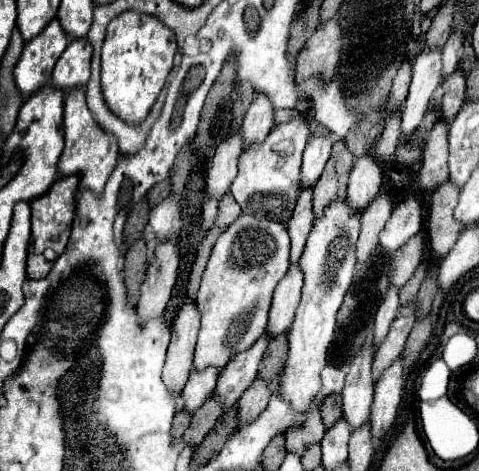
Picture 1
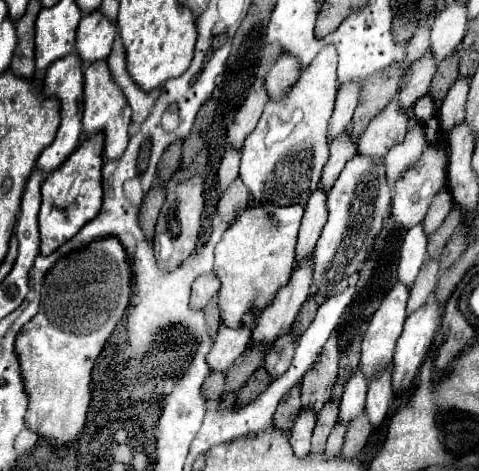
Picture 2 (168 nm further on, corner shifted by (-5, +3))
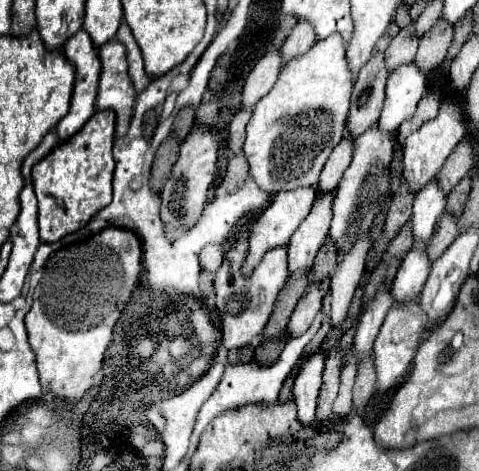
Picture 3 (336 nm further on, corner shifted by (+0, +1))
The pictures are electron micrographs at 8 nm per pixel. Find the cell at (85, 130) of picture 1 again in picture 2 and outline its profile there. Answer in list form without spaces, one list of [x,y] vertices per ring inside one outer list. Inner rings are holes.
[[[106,60],[94,62],[84,70],[84,112],[82,112],[82,132],[84,136],[90,134],[104,134],[104,158],[118,160],[126,146],[128,146],[128,126],[130,126],[130,106],[126,104],[124,94],[112,82]]]

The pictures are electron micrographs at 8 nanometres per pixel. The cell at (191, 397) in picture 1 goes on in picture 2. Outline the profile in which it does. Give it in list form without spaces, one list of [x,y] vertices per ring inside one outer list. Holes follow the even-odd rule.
[[[250,314],[244,316],[244,328],[240,330],[232,330],[226,326],[218,328],[216,342],[206,356],[210,372],[226,372],[234,364],[234,360],[248,348],[252,328],[254,328],[254,316]]]

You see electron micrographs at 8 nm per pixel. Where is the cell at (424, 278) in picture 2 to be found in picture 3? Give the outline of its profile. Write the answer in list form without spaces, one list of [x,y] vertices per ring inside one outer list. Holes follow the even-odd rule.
[[[445,212],[439,220],[439,230],[433,234],[431,242],[429,242],[429,258],[431,260],[437,260],[445,250],[447,246],[457,238],[459,234],[459,224],[457,224],[457,216],[451,214],[451,212]]]

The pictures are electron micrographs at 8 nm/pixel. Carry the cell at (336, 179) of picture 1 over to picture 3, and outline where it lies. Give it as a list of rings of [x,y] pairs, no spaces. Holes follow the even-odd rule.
[[[411,22],[405,30],[401,30],[385,50],[385,62],[389,70],[395,70],[399,64],[405,64],[415,58],[419,46],[419,36],[415,32],[415,22]]]

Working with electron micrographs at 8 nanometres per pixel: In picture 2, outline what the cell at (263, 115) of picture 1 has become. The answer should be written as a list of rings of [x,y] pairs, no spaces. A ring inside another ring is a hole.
[[[280,56],[278,62],[272,66],[272,70],[268,72],[264,84],[266,84],[266,92],[268,92],[268,100],[284,100],[286,92],[290,92],[290,88],[294,86],[294,82],[298,80],[298,62],[292,56]]]

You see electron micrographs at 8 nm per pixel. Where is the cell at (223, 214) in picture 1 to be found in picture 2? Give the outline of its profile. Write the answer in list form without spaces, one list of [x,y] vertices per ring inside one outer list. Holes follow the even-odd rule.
[[[236,178],[230,188],[222,194],[222,198],[218,200],[218,214],[226,220],[238,216],[246,206],[248,206],[248,190],[246,186],[242,184],[240,178]]]

